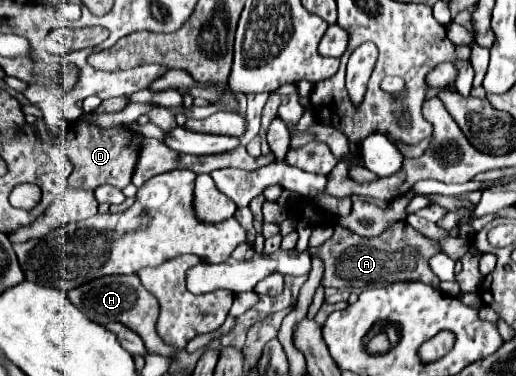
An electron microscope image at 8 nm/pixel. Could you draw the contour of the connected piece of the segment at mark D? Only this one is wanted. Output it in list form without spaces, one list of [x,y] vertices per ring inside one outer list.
[[[76,119],[64,137],[66,153],[74,165],[74,171],[68,183],[72,187],[82,187],[90,191],[94,191],[104,183],[124,189],[132,181],[136,163],[140,159],[140,145],[136,143],[136,137],[144,137],[144,135],[132,131],[128,125],[116,125],[116,127],[104,129],[86,119]]]

